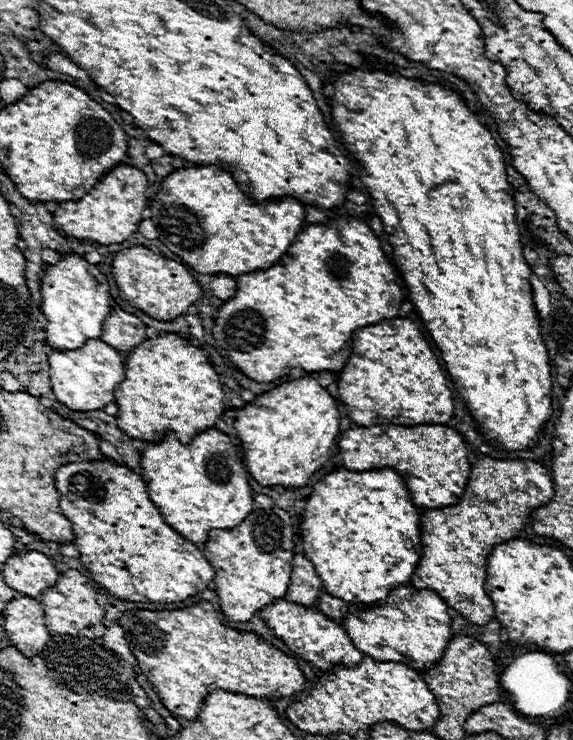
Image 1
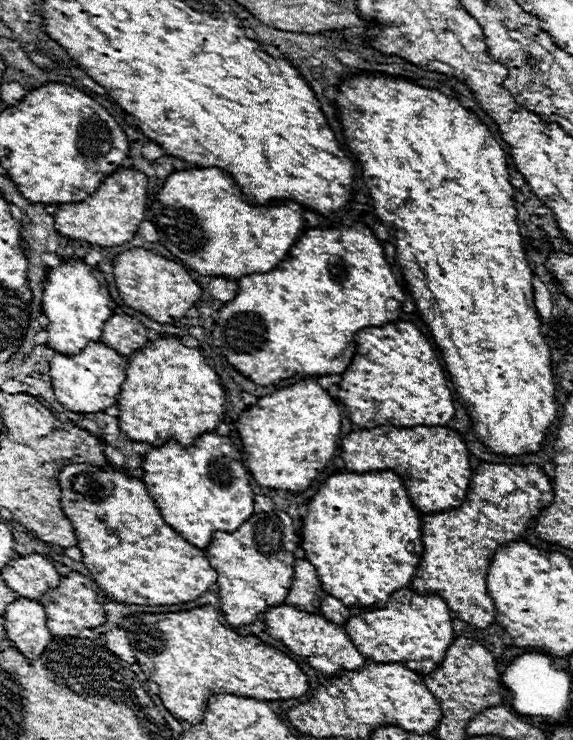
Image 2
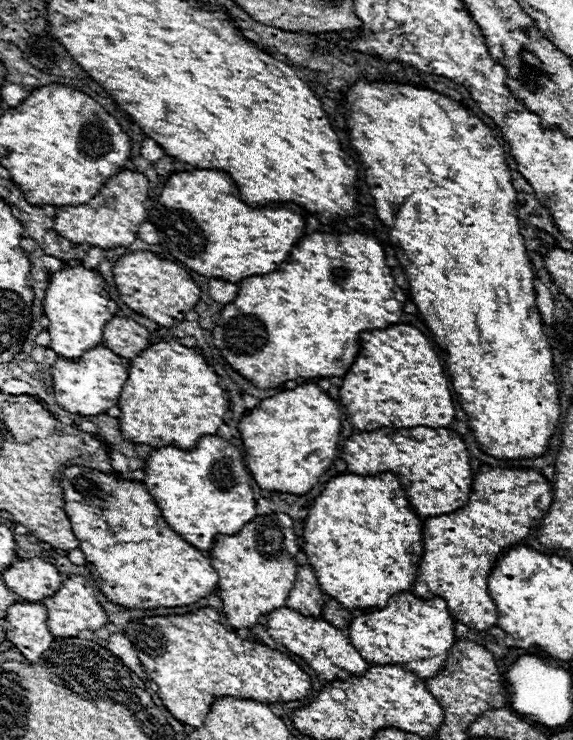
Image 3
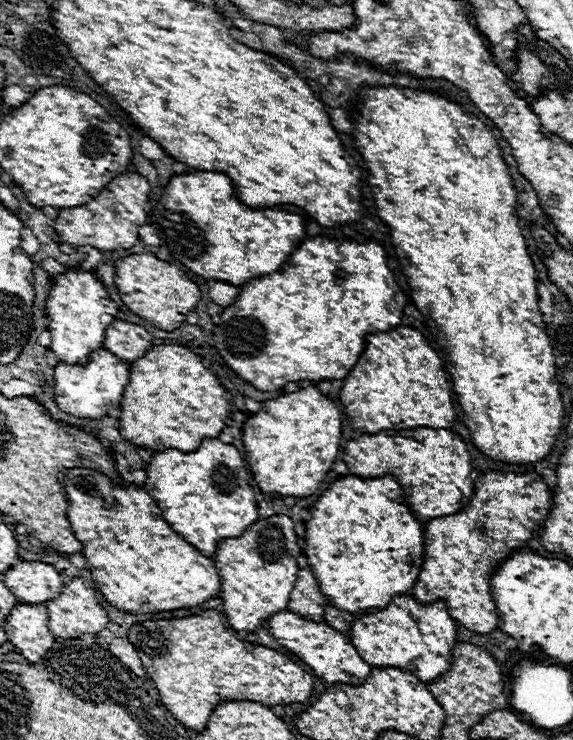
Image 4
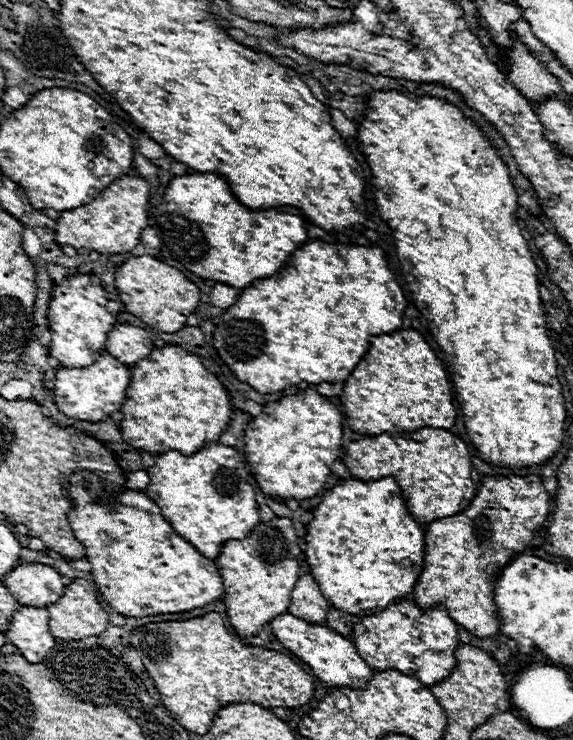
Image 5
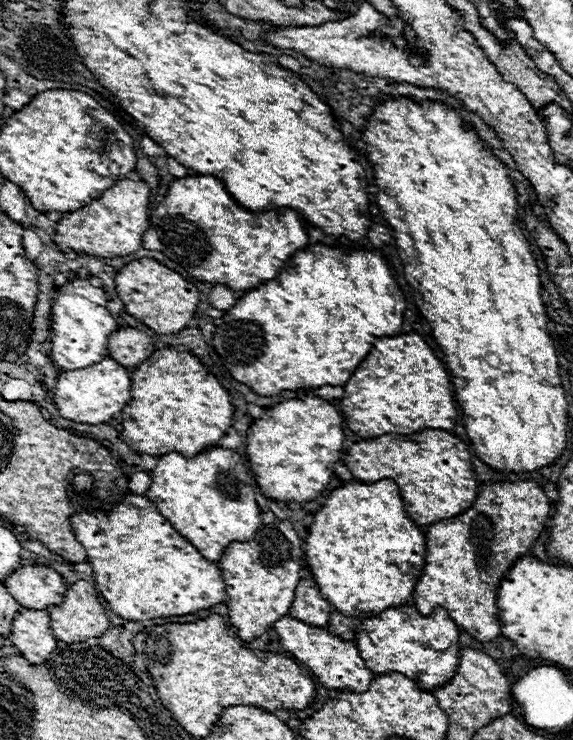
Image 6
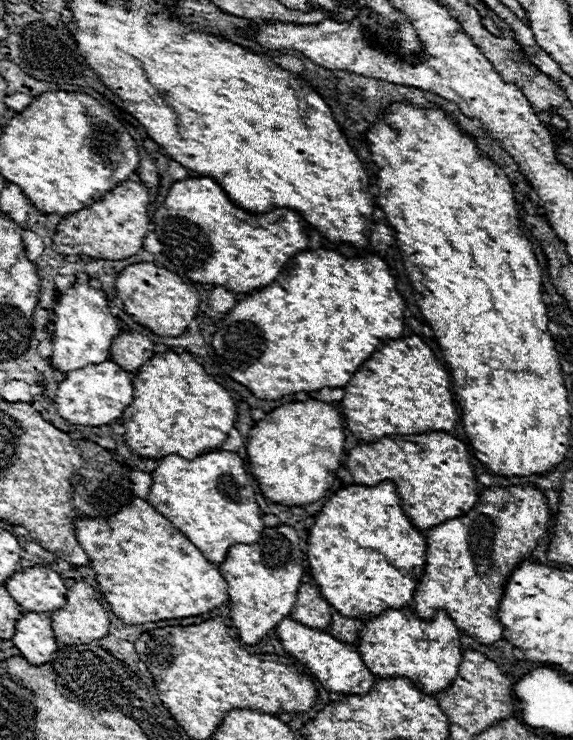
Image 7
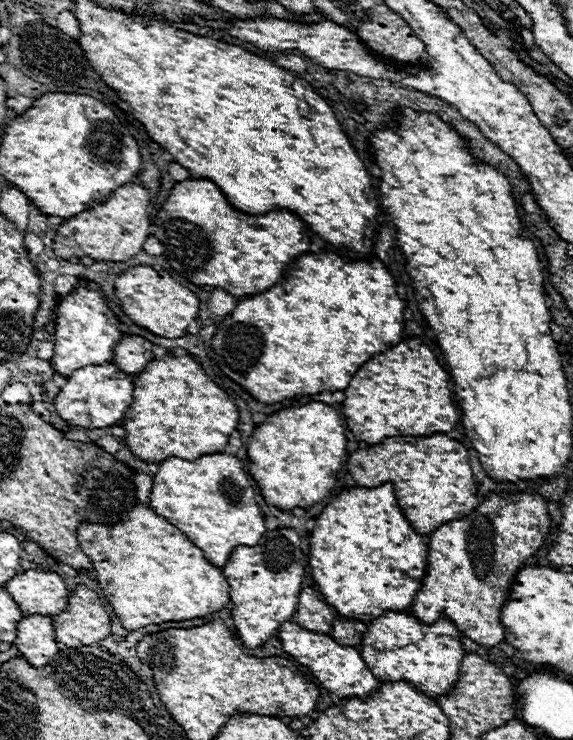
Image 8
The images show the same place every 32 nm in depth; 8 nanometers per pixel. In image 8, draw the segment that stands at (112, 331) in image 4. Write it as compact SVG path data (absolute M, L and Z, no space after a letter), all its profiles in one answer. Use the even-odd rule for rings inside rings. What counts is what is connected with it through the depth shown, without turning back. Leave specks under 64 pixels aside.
M122 336L114 348L114 364L126 374L138 374L154 358L154 344L142 336Z

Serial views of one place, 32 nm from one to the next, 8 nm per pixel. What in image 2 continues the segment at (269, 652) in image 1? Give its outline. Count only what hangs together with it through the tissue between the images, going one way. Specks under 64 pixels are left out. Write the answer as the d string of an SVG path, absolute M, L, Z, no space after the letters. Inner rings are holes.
M204 604L184 612L134 614L122 622L136 660L148 680L160 688L162 704L178 718L190 724L202 720L206 700L212 694L238 694L256 700L298 698L308 690L308 676L298 664L280 650L268 646L258 636L240 636L220 624L214 606Z

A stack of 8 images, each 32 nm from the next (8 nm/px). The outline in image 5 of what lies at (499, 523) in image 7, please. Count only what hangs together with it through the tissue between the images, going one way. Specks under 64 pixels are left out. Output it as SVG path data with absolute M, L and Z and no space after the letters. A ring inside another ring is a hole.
M534 474L530 476L486 476L476 482L476 496L466 510L426 524L424 568L412 590L422 608L444 604L450 618L486 638L498 632L498 608L494 604L494 578L516 552L524 552L536 530L546 524L552 500Z

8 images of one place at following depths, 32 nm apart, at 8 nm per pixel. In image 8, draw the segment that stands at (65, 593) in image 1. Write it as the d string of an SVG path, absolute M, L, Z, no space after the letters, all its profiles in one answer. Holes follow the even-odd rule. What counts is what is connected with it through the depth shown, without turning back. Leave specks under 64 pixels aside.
M78 584L70 592L66 610L52 618L52 626L58 642L78 648L104 640L110 634L110 616L100 596L92 588Z

